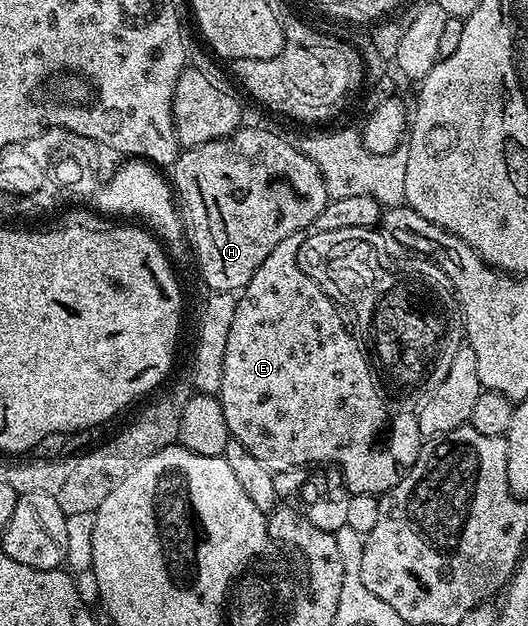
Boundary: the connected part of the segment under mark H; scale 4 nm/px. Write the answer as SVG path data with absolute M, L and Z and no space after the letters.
M243 125L226 139L212 139L210 143L180 150L169 168L169 182L177 196L193 259L195 255L199 262L199 275L211 291L242 292L253 273L257 273L261 261L265 261L285 237L299 235L306 227L310 228L329 202L317 165L313 165L296 144L294 147L277 132L263 127Z

